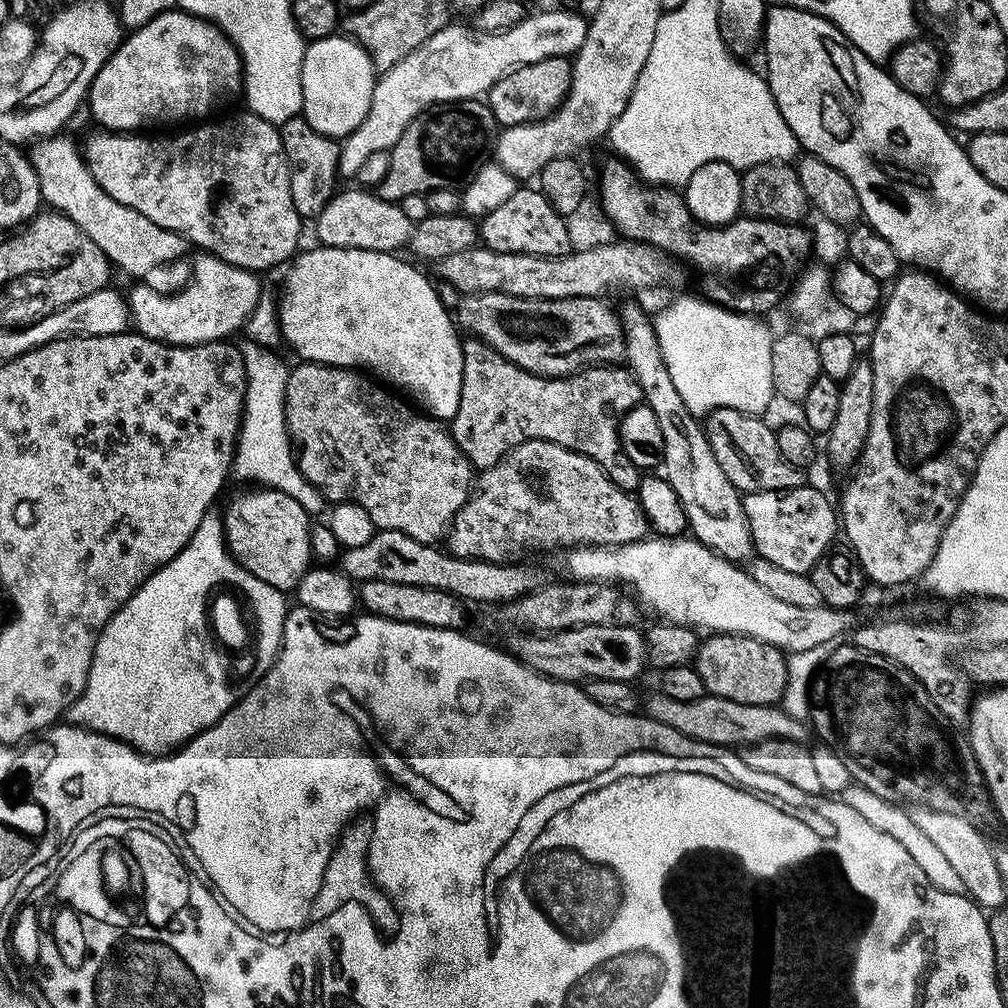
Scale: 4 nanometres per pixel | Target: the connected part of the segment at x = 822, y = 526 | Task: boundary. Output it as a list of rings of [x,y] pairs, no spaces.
[[[801,486],[787,488],[785,492],[749,492],[743,497],[746,522],[750,526],[752,546],[755,555],[766,562],[774,562],[774,566],[782,566],[782,570],[794,570],[794,574],[811,573],[812,568],[825,552],[833,547],[832,539],[838,536],[838,512],[832,504],[816,488]]]

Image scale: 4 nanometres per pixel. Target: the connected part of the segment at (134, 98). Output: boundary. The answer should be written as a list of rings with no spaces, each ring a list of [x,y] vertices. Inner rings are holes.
[[[173,10],[150,18],[146,26],[129,31],[121,39],[112,57],[104,63],[102,70],[98,70],[87,89],[86,104],[87,107],[98,107],[100,95],[109,91],[100,104],[100,113],[96,116],[100,124],[97,125],[109,132],[136,134],[141,130],[148,130],[151,124],[180,124],[183,120],[199,121],[201,118],[211,117],[208,115],[219,104],[241,95],[243,82],[244,62],[230,37],[220,31],[211,20],[191,16],[183,10]]]

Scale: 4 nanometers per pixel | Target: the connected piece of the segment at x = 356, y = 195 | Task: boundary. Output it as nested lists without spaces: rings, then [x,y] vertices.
[[[352,186],[349,192],[337,191],[314,221],[316,236],[321,245],[326,247],[353,248],[395,253],[396,248],[403,249],[412,237],[413,222],[402,214],[399,203],[384,200],[372,190],[361,190]]]

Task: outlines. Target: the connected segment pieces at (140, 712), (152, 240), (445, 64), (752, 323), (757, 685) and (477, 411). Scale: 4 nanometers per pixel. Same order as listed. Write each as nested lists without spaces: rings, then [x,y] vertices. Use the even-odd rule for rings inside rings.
[[[209,514],[204,517],[186,547],[165,568],[158,569],[100,631],[84,693],[68,707],[67,719],[73,725],[86,728],[89,732],[102,732],[145,754],[171,753],[193,740],[198,733],[217,724],[232,709],[233,695],[220,686],[207,685],[206,679],[199,673],[197,649],[204,637],[201,605],[204,605],[205,592],[216,581],[226,580],[244,588],[247,607],[255,613],[257,674],[259,677],[265,676],[268,667],[280,653],[280,635],[284,632],[282,608],[280,612],[282,593],[274,586],[262,582],[262,578],[254,578],[254,574],[240,565],[240,561],[228,551],[223,519],[219,515]]]
[[[41,139],[38,144],[40,149],[30,156],[32,163],[36,165],[43,203],[49,209],[70,217],[115,267],[117,264],[128,276],[144,278],[147,272],[152,272],[155,268],[178,259],[184,251],[189,251],[188,241],[177,232],[158,226],[158,222],[150,222],[146,214],[138,214],[138,210],[122,206],[122,202],[110,198],[110,194],[106,194],[106,190],[102,190],[102,186],[98,186],[98,182],[94,182],[88,172],[81,149],[77,145],[75,148],[68,140],[60,139]]]
[[[536,12],[525,15],[518,26],[510,26],[510,30],[501,32],[483,32],[474,26],[468,28],[464,24],[449,23],[447,28],[438,30],[425,44],[418,46],[402,62],[398,62],[393,68],[385,68],[379,73],[376,85],[370,98],[370,110],[366,118],[362,118],[362,126],[343,137],[340,146],[340,170],[341,177],[355,178],[358,174],[358,166],[370,154],[378,154],[395,149],[398,138],[410,126],[410,122],[421,112],[427,112],[429,108],[438,104],[450,104],[454,100],[475,100],[483,97],[506,74],[510,74],[515,68],[530,66],[530,62],[542,62],[542,58],[554,58],[555,56],[575,57],[576,51],[586,42],[589,21],[584,20],[576,12]]]
[[[684,296],[681,300],[676,300],[673,304],[666,305],[660,313],[655,313],[654,316],[658,346],[662,350],[662,358],[666,358],[666,370],[670,370],[670,378],[674,378],[674,386],[678,389],[678,394],[682,394],[682,402],[686,402],[689,410],[697,414],[707,414],[716,408],[738,408],[741,412],[749,414],[764,414],[764,411],[771,406],[772,400],[774,401],[772,371],[770,370],[770,354],[772,353],[772,341],[774,339],[773,333],[768,333],[767,326],[760,321],[763,319],[757,318],[755,315],[732,312],[729,308],[721,308],[719,304],[714,304],[707,298],[697,296]]]
[[[730,632],[708,634],[699,641],[694,657],[696,673],[702,678],[705,693],[722,698],[730,698],[734,702],[743,704],[771,704],[781,703],[784,691],[788,688],[788,664],[785,653],[772,644],[764,644],[749,636],[733,636]]]
[[[468,338],[462,344],[462,394],[458,402],[458,410],[454,414],[454,418],[450,422],[450,431],[452,440],[457,448],[462,450],[462,454],[472,463],[473,469],[483,470],[492,468],[504,455],[514,446],[518,446],[523,440],[552,440],[558,446],[566,446],[570,450],[580,452],[583,456],[590,457],[594,462],[598,462],[598,466],[602,466],[602,470],[611,478],[619,488],[624,492],[635,493],[640,487],[642,479],[642,470],[638,466],[634,466],[634,462],[630,462],[630,458],[626,458],[626,450],[622,450],[620,445],[620,419],[626,415],[631,408],[636,407],[644,399],[642,390],[638,386],[638,382],[624,366],[593,366],[586,368],[582,372],[573,372],[570,376],[536,376],[533,372],[519,368],[514,362],[510,362],[502,354],[498,354],[498,350],[494,350],[489,344],[475,338]]]

